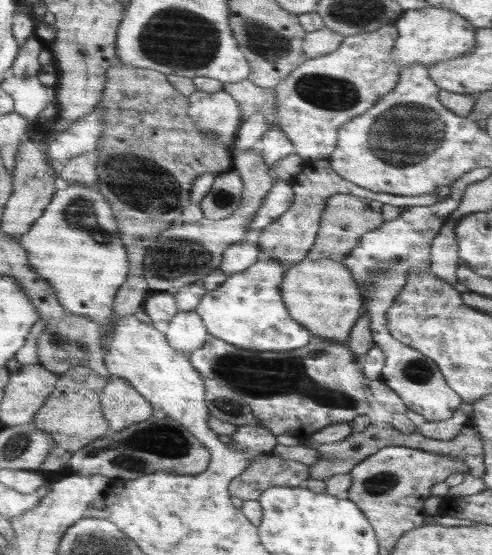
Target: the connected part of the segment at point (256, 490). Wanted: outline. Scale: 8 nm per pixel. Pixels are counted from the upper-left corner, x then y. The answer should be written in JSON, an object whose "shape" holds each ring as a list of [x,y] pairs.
{"shape":[[[273,453],[259,455],[251,464],[229,482],[229,496],[237,496],[242,501],[258,500],[260,494],[272,486],[299,487],[307,480],[309,466],[294,459],[282,459]]]}

